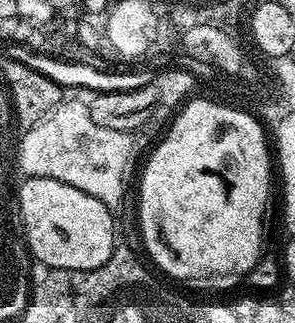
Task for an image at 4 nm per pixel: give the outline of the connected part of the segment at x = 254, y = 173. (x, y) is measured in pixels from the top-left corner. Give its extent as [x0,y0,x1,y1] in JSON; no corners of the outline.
[138,99,272,283]

